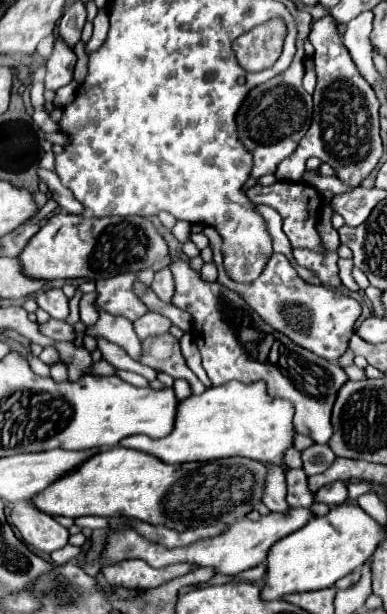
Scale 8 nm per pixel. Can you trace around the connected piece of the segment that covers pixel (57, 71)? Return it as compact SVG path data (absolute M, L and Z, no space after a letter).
M58 36L54 42L54 50L46 62L46 78L44 78L46 88L58 90L66 86L72 80L74 64L76 64L74 50L68 48L68 44Z

